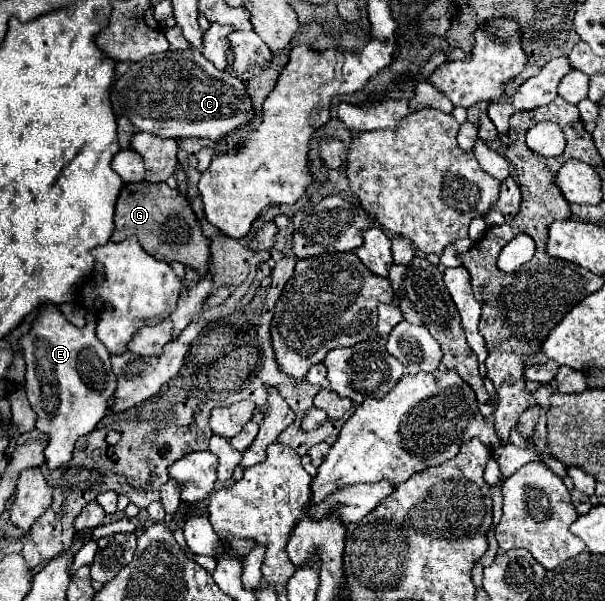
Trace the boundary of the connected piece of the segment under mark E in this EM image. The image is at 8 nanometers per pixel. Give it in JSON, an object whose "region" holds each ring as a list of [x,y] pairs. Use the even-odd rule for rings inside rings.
{"region":[[[46,304],[42,306],[42,314],[36,318],[30,334],[20,340],[26,358],[26,394],[32,410],[36,412],[36,430],[48,436],[48,446],[44,450],[46,468],[52,472],[62,464],[72,460],[74,444],[80,436],[92,432],[96,424],[106,416],[108,402],[116,390],[116,378],[110,370],[110,354],[106,346],[96,338],[96,316],[91,312],[90,320],[82,330],[70,324],[58,306]]]}

